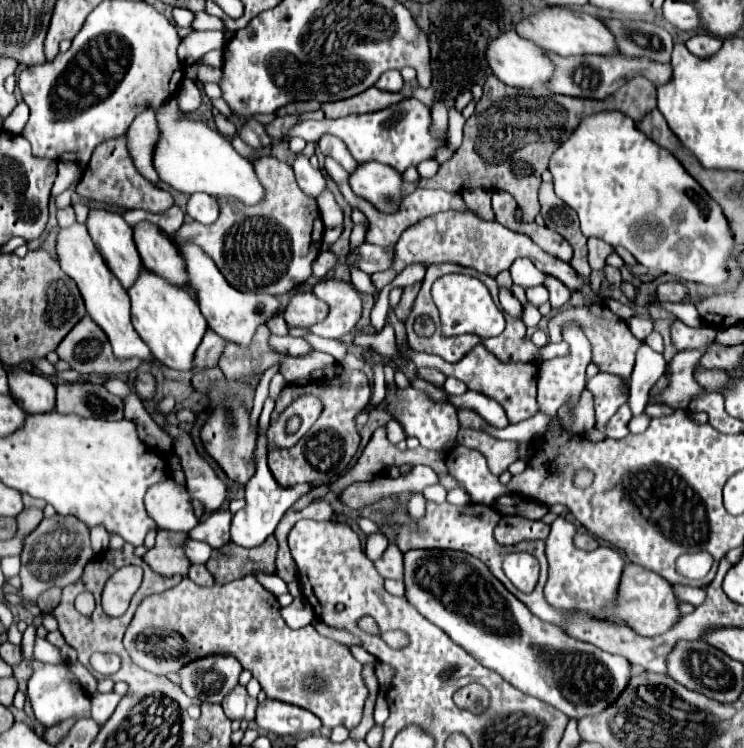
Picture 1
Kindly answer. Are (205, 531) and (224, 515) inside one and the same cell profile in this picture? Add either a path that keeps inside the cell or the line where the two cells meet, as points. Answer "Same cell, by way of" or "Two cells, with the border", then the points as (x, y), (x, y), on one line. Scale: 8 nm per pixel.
Same cell, by way of (214, 523)

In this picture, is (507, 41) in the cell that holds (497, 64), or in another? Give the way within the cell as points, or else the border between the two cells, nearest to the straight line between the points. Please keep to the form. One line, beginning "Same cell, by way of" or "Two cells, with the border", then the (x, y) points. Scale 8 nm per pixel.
Same cell, by way of (503, 69)

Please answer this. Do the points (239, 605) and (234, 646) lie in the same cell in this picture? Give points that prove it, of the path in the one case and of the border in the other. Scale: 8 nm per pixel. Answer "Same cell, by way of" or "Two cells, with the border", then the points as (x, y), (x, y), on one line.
Same cell, by way of (235, 625)

